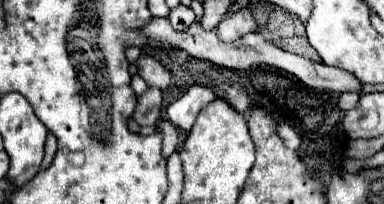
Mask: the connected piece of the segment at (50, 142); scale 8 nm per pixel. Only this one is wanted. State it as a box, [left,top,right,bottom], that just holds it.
[41,134,57,170]

